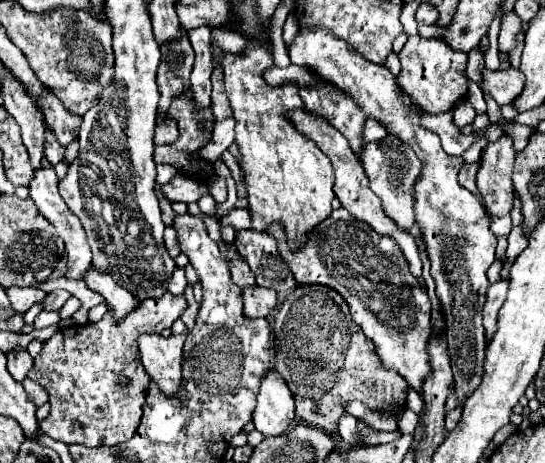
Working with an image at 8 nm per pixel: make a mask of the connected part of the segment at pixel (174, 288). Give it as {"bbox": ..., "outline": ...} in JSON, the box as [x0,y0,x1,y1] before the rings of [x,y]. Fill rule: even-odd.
{"bbox":[169,268,187,296],"outline":[[[175,268],[171,280],[169,280],[169,292],[171,294],[177,294],[177,296],[183,296],[185,294],[185,288],[187,288],[187,278],[185,278],[185,270],[183,268]]]}

